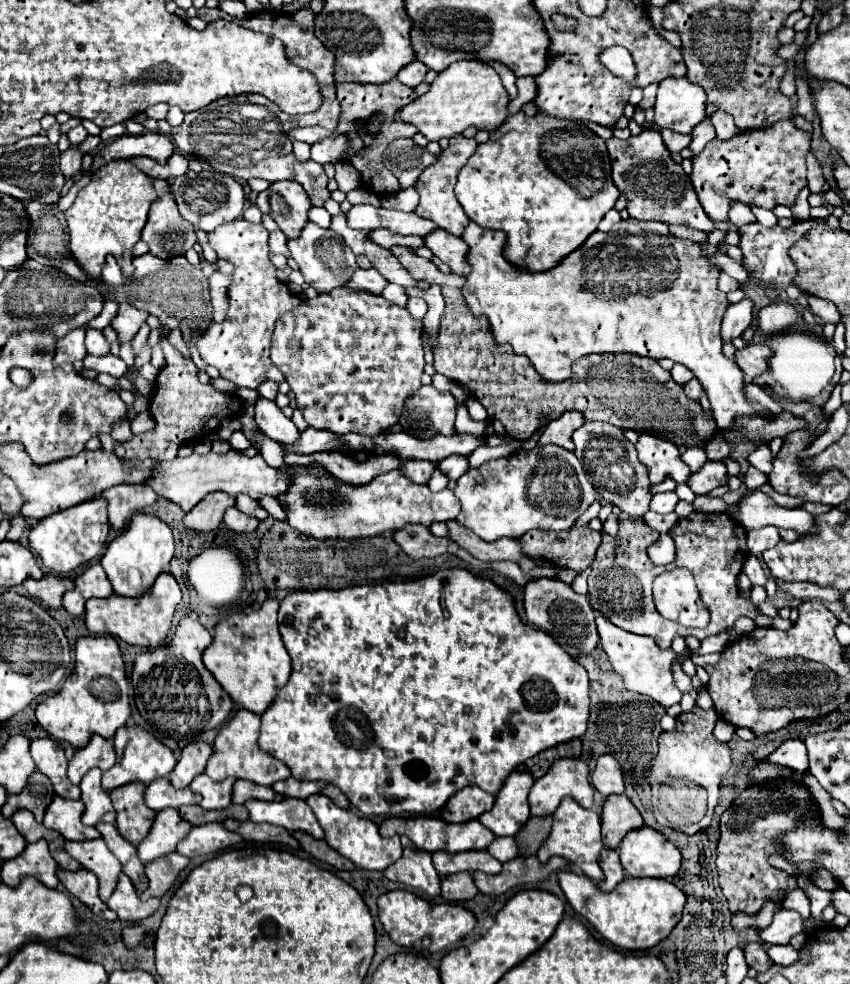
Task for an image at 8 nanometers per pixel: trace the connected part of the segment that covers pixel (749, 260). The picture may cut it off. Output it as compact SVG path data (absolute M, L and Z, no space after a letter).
M824 220L796 222L792 228L780 228L780 226L764 228L758 222L742 226L740 228L740 240L742 240L740 248L744 252L744 268L748 270L748 274L752 278L758 278L764 288L786 288L786 286L790 286L794 276L796 276L796 266L794 266L792 258L788 256L788 250L800 236L804 236L804 232L808 232L816 224L824 224Z

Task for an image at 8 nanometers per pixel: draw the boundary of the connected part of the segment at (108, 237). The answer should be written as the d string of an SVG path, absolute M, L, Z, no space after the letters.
M128 160L108 162L92 174L92 180L78 192L74 204L64 212L70 236L70 254L88 278L100 280L100 266L108 254L118 260L122 274L132 278L132 248L140 240L140 232L146 224L148 208L154 198L156 192L152 188L152 178Z

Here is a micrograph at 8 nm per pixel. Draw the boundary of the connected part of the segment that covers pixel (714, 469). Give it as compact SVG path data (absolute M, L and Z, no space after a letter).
M708 460L698 472L694 472L688 480L688 486L694 494L708 494L718 486L728 484L728 472L722 462Z

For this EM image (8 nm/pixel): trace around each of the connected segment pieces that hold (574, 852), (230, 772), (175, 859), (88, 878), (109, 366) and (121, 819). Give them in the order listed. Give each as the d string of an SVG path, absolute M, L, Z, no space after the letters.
M564 798L560 802L558 810L552 814L552 818L554 818L552 832L550 832L550 836L544 840L544 844L536 852L538 860L544 864L550 856L562 856L568 862L578 864L580 870L592 882L600 882L604 878L602 870L600 870L600 864L598 864L598 854L604 848L602 834L600 834L600 816L594 810L582 808L578 802L574 802L574 798Z
M238 710L234 718L220 728L214 740L214 752L206 764L206 774L216 782L222 782L224 778L232 776L232 778L244 778L262 786L272 786L278 780L290 778L290 770L288 766L284 766L284 762L276 760L274 756L258 748L258 742L256 742L258 730L260 730L260 716L252 714L250 710Z
M168 854L164 858L152 860L146 864L146 876L150 880L150 886L140 894L142 900L148 900L152 896L164 896L170 886L174 884L176 876L189 865L189 858L180 854Z
M80 868L76 872L68 872L68 870L58 870L58 880L64 884L64 888L74 894L80 902L84 902L94 914L102 914L104 910L104 902L98 896L98 878Z
M88 354L84 358L84 366L92 368L96 372L106 372L106 374L110 374L114 378L124 376L126 370L128 370L126 362L122 358L118 358L118 356L114 356L114 354L106 354L106 356L90 356Z
M132 782L110 792L116 808L116 828L132 846L138 846L148 836L156 818L156 812L144 804L144 790L142 782Z

